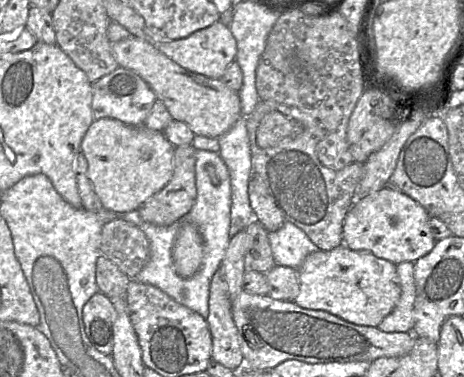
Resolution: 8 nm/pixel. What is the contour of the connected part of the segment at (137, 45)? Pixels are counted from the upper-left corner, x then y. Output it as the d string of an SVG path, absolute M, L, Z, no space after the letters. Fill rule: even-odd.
M131 35L126 39L111 43L111 50L118 65L141 77L153 90L157 100L166 106L173 120L185 123L195 135L218 138L242 116L238 92L227 87L221 79L209 78L186 70L149 42Z

